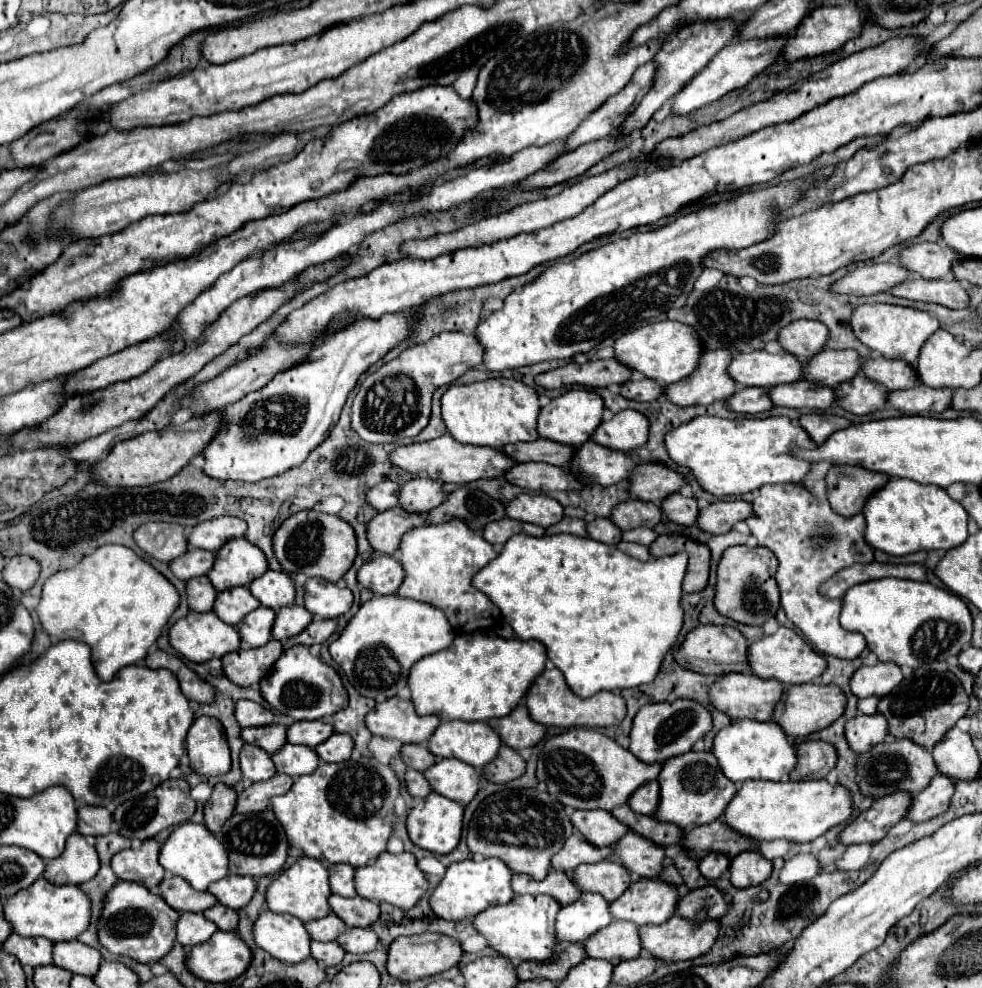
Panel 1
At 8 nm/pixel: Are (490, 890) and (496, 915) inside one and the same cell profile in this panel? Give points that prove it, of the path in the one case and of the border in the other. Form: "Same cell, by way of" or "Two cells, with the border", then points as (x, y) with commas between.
Two cells, with the border (472, 919), (491, 906), (511, 902), (516, 895)

